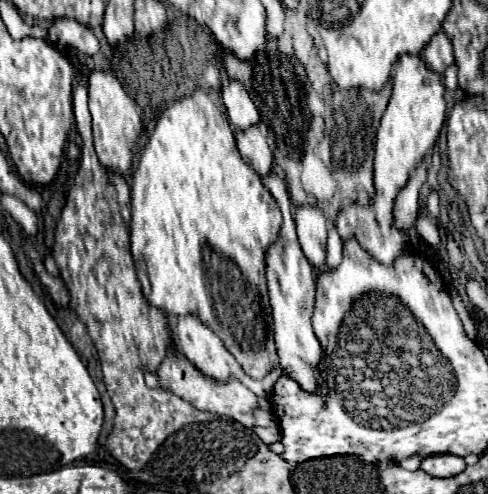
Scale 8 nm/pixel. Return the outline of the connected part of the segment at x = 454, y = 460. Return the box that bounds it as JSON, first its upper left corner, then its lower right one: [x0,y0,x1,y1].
[420,454,466,478]

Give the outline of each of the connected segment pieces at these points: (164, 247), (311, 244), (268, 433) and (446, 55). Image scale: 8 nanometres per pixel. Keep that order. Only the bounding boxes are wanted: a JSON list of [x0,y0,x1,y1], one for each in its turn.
[[130,88,282,380],[294,206,328,270],[253,426,281,444],[420,32,454,74]]

